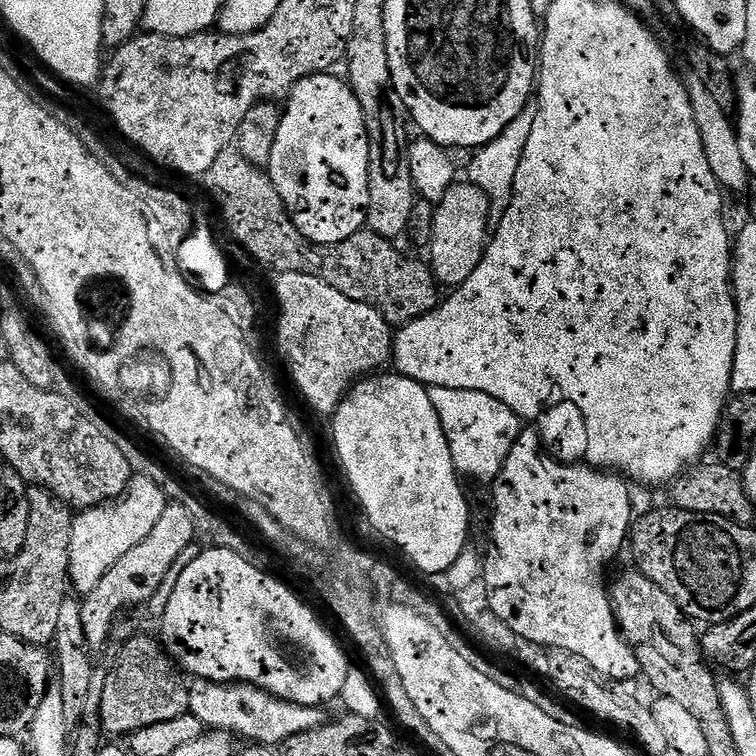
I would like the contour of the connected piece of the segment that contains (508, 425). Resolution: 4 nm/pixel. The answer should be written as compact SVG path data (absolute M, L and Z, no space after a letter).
M428 388L428 397L430 402L434 402L434 410L442 422L457 473L464 478L469 476L472 480L495 481L506 462L506 454L510 454L510 446L514 446L522 430L520 417L502 402L490 398L490 394L481 392Z

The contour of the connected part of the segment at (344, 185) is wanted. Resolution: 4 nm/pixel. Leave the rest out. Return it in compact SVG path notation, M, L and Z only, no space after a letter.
M320 72L317 76L302 78L302 82L294 85L286 100L288 105L286 103L283 105L278 138L274 141L274 154L270 154L270 162L266 166L267 174L274 182L294 226L298 226L298 230L302 230L302 234L306 234L308 240L319 244L337 244L350 238L355 232L361 231L365 227L368 211L368 135L362 118L362 106L358 106L358 98L352 93L352 87L348 84L347 79L340 77L339 80L338 77L332 75L336 74Z

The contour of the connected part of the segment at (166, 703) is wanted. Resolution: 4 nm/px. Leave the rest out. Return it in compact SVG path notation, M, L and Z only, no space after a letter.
M137 634L131 640L126 641L119 649L116 665L110 671L110 676L106 681L106 690L103 691L101 706L103 731L112 738L120 738L116 736L128 738L132 733L142 730L143 727L167 722L187 712L188 684L176 661L168 655L163 643L156 638L151 640L150 637L143 636L143 634Z

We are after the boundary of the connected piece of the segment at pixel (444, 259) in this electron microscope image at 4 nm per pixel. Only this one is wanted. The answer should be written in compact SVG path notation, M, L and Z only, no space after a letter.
M456 182L436 204L430 267L441 285L458 286L466 282L466 278L478 270L478 262L482 262L484 257L484 249L490 239L488 215L492 212L492 204L488 201L489 193L479 183L476 184Z

